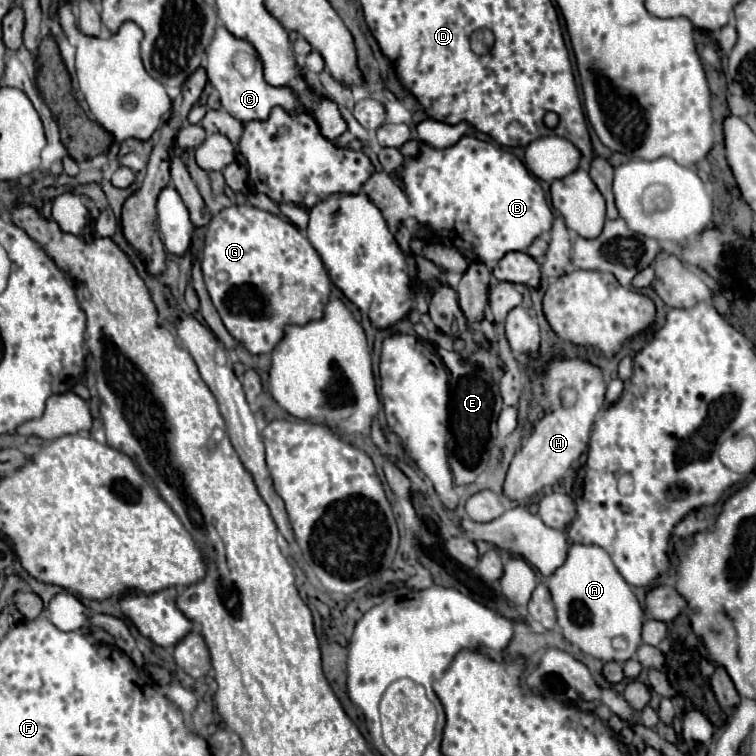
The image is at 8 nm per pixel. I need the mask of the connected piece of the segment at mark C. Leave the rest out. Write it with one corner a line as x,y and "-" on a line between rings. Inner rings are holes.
224,26
216,28
214,40
208,48
208,58
206,58
206,74
208,74
208,82
218,90
220,94
220,102
222,106
240,122
250,122
250,120
266,120
270,110
274,106
284,106
290,114
296,112
296,94
294,90
290,90
290,86
270,86
264,80
264,68
261,62
255,62
255,70
251,76
244,78
242,74
232,66
232,56
236,52
246,52
246,54
256,54
254,46
250,46
250,42
236,38
234,34
230,34

